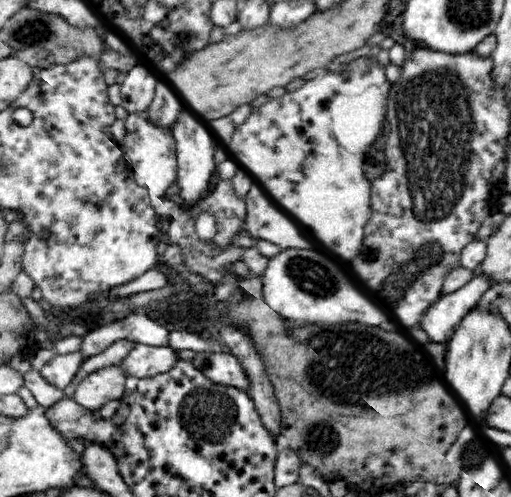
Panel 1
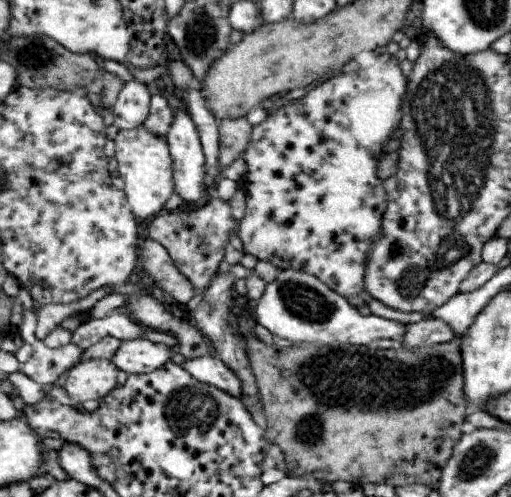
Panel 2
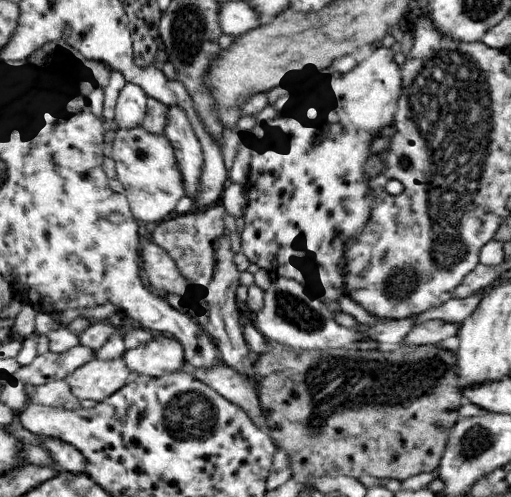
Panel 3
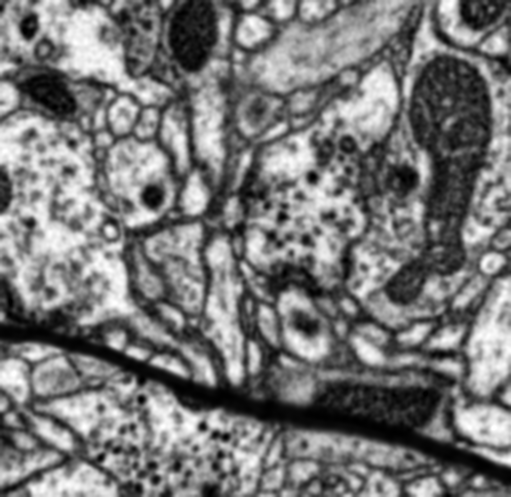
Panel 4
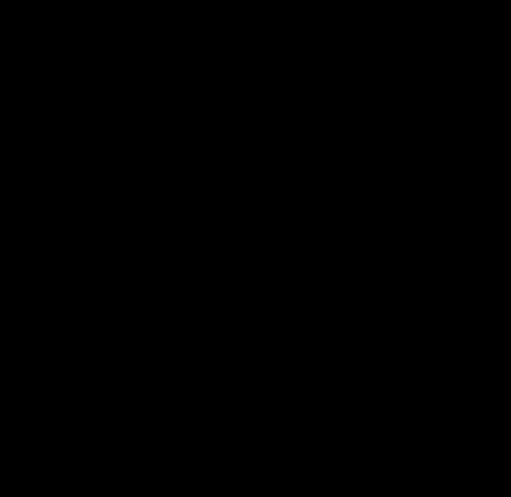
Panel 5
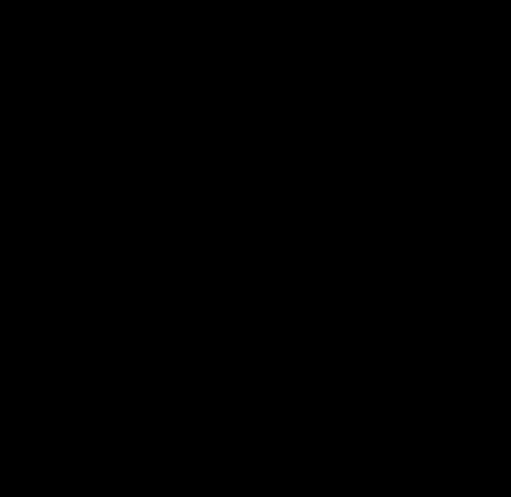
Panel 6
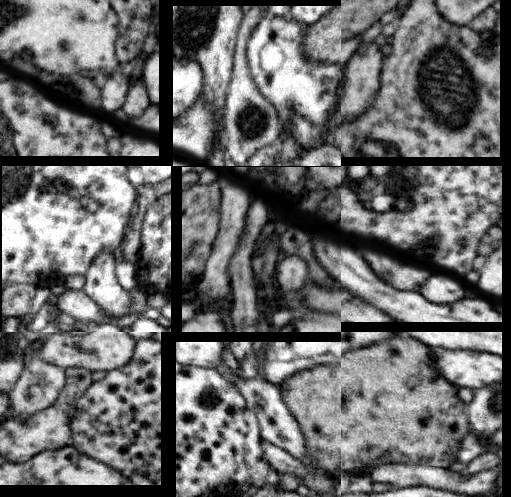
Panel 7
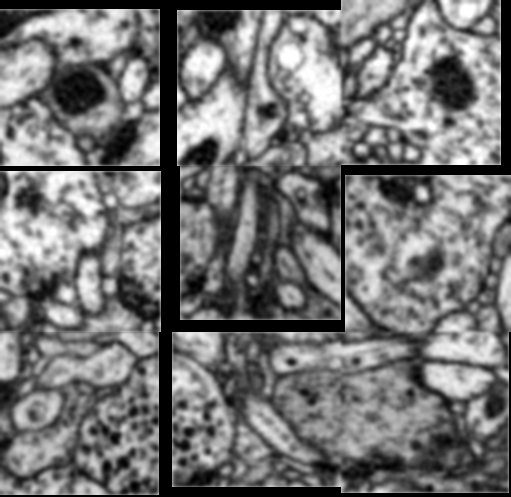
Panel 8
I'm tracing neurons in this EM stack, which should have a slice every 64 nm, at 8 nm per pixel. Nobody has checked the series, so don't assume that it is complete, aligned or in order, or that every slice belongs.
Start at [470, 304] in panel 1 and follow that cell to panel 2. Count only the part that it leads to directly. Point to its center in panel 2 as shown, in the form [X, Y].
[458, 312]

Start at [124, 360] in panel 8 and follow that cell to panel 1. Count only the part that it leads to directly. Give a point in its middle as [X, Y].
[105, 384]

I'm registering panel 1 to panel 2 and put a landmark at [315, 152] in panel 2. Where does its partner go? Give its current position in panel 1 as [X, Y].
[297, 153]

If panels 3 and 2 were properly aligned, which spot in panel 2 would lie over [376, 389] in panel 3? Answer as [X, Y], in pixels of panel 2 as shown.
[379, 390]

